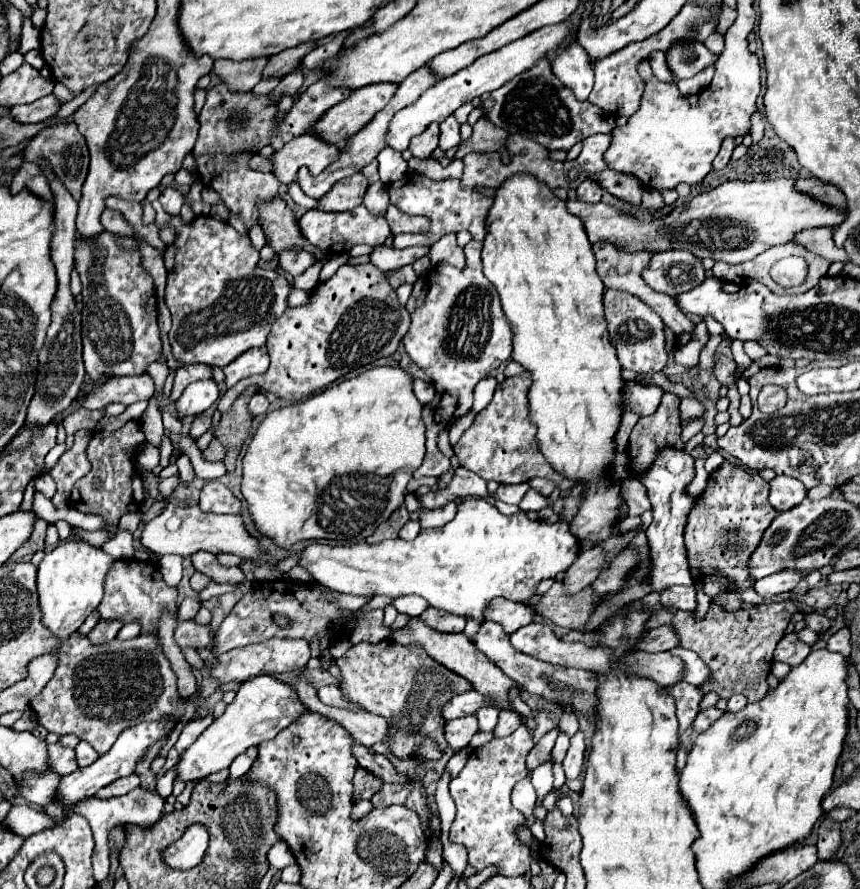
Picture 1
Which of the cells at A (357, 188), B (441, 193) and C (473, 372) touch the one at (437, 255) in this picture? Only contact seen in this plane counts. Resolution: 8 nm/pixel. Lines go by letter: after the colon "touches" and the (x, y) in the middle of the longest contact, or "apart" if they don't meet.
A: apart
B: touches (441, 237)
C: touches (453, 265)

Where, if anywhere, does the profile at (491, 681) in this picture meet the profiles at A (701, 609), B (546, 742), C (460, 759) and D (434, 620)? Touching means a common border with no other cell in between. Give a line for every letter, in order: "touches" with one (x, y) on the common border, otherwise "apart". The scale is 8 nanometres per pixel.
A: apart
B: apart
C: apart
D: touches (438, 630)

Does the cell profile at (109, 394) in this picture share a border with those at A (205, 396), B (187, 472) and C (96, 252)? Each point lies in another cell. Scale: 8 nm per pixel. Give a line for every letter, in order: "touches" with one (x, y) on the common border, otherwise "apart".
A: apart
B: apart
C: touches (127, 375)

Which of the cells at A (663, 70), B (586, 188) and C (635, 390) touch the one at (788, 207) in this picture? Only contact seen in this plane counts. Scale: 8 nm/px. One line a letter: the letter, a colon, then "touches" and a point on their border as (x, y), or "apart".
A: apart
B: touches (587, 201)
C: apart

